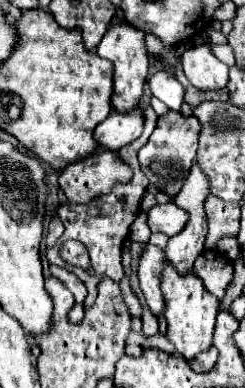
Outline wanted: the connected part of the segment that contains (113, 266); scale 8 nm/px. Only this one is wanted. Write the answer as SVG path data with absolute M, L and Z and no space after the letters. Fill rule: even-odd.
M145 100L145 112L143 112L143 114L145 114L143 134L141 134L133 144L129 144L129 146L125 146L125 148L121 148L121 150L117 152L119 158L133 170L133 178L131 178L129 182L125 182L125 184L115 184L113 190L111 190L109 194L97 196L97 198L93 198L93 200L87 202L87 204L73 204L73 202L69 202L69 204L61 204L59 210L57 210L57 214L59 214L59 218L61 218L63 226L65 226L65 232L63 232L63 236L57 240L57 244L55 244L51 250L47 250L47 260L49 260L51 264L57 264L57 266L72 271L85 282L87 292L89 292L87 298L85 298L85 302L83 302L85 308L91 308L91 306L93 306L93 300L95 300L95 296L97 296L97 284L99 284L99 280L101 280L103 274L107 274L107 276L113 278L113 280L121 280L121 278L123 278L121 246L123 246L125 238L129 236L129 226L131 226L133 220L137 218L141 198L143 198L143 194L145 194L145 190L147 190L147 186L149 186L147 176L145 176L145 174L141 172L141 168L139 168L137 150L149 140L149 136L151 136L151 132L153 132L153 128L155 128L155 122L157 122L157 114L153 112L153 108L151 108L151 104L149 104L147 100ZM71 238L75 238L75 240L79 240L79 242L83 242L83 244L87 246L91 261L91 270L93 271L91 274L61 260L61 254L59 254L61 244L67 242L67 240L71 240Z

